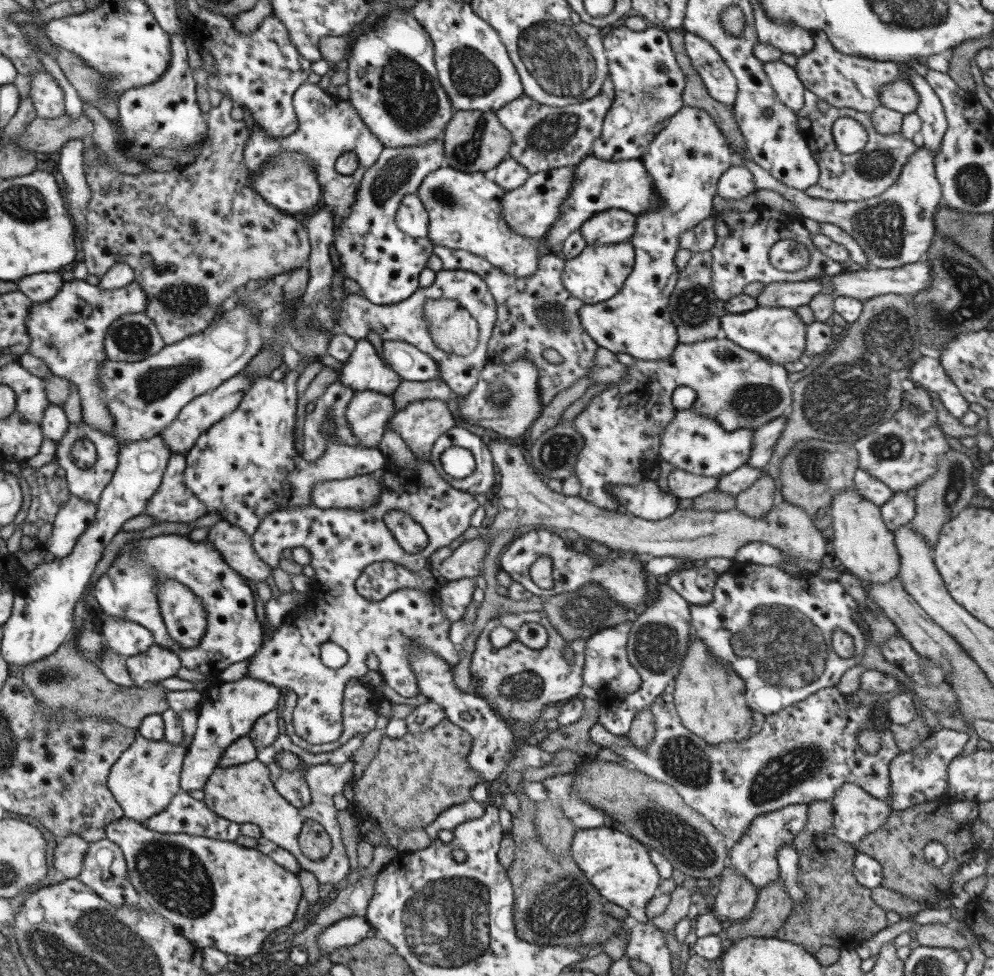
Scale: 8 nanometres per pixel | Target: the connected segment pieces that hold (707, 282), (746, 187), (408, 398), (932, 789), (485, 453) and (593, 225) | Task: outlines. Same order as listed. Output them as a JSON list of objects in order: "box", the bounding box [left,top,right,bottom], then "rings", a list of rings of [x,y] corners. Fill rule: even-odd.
[{"box":[669,252,721,344],"rings":[[[697,252],[691,254],[687,266],[679,272],[679,278],[671,290],[669,296],[669,316],[675,324],[679,344],[697,344],[703,340],[713,340],[721,328],[719,312],[715,308],[717,296],[713,292],[713,272],[711,272],[711,254],[709,252]]]},{"box":[715,164,757,200],"rings":[[[733,164],[727,172],[721,174],[721,178],[715,184],[715,194],[723,200],[741,200],[755,190],[757,188],[751,172],[741,164]]]},{"box":[393,380,455,408],"rings":[[[401,380],[399,384],[393,386],[393,392],[395,392],[397,408],[405,408],[409,402],[417,402],[417,400],[441,400],[445,404],[455,394],[449,390],[449,386],[443,380],[431,380],[431,382]]]},{"box":[889,730,969,810],"rings":[[[939,730],[913,750],[895,756],[889,762],[889,780],[895,798],[891,810],[907,810],[943,796],[947,790],[947,768],[953,762],[953,758],[957,758],[957,754],[963,750],[967,740],[969,740],[967,734],[959,734],[953,730]]]},{"box":[429,428,497,492],"rings":[[[449,428],[445,434],[441,434],[433,448],[431,448],[431,458],[429,462],[435,466],[437,474],[447,482],[451,484],[453,488],[461,490],[461,492],[487,492],[489,488],[493,488],[497,482],[493,480],[493,458],[491,458],[491,452],[489,448],[481,442],[479,436],[471,434],[469,430],[463,430],[463,428]],[[453,446],[459,446],[459,448],[467,448],[471,450],[473,458],[475,458],[475,470],[467,476],[467,478],[453,478],[449,476],[443,466],[441,466],[441,454],[447,450],[447,448],[453,448]]]},{"box":[581,208,635,246],"rings":[[[611,208],[599,212],[581,224],[581,236],[587,246],[603,246],[603,244],[619,244],[629,242],[635,234],[635,220],[631,212]]]}]

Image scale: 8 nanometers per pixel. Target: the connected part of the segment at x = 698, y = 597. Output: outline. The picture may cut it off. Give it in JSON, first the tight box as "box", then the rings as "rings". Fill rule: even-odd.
{"box":[667,566,717,606],"rings":[[[687,566],[687,570],[669,574],[667,586],[689,606],[707,606],[713,600],[713,584],[717,574],[703,566]]]}

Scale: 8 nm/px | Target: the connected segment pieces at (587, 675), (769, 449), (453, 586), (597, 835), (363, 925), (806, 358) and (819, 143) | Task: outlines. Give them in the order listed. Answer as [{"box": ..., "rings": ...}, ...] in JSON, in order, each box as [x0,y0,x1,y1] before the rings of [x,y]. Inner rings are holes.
[{"box":[583,620,639,694],"rings":[[[627,620],[623,624],[617,624],[613,628],[601,630],[595,636],[591,636],[585,644],[585,664],[583,664],[583,684],[595,690],[607,688],[615,694],[629,694],[635,692],[639,688],[639,676],[637,672],[631,668],[629,660],[627,660],[627,634],[631,632],[633,622]]]},{"box":[747,414,789,468],"rings":[[[781,414],[781,416],[769,420],[767,424],[759,426],[759,428],[755,430],[753,452],[751,452],[753,456],[749,456],[749,462],[747,462],[747,464],[755,466],[755,468],[765,468],[765,466],[767,466],[767,462],[769,462],[771,456],[773,456],[775,442],[779,440],[779,436],[781,436],[787,420],[789,420],[789,416],[787,416],[787,414]]]},{"box":[439,578,477,626],"rings":[[[463,578],[457,582],[449,582],[439,592],[439,614],[443,620],[451,626],[453,622],[459,622],[467,610],[467,606],[473,600],[473,590],[477,588],[477,582],[473,578]]]},{"box":[571,828,661,922],"rings":[[[591,828],[577,830],[571,838],[573,862],[583,870],[585,878],[597,888],[597,892],[613,904],[623,906],[629,912],[629,922],[645,922],[645,904],[659,894],[661,876],[657,874],[649,850],[615,828]]]},{"box":[317,916,369,954],"rings":[[[349,916],[333,922],[317,936],[317,950],[319,954],[331,954],[337,948],[347,948],[361,942],[369,930],[369,922],[361,916]]]},{"box":[783,322,837,372],"rings":[[[811,322],[807,326],[807,332],[805,332],[805,352],[803,352],[803,356],[799,360],[795,360],[795,362],[785,362],[783,368],[787,372],[799,372],[805,366],[809,366],[809,362],[811,362],[811,358],[815,354],[821,354],[821,352],[827,350],[827,346],[829,346],[835,332],[837,330],[829,322],[825,322],[825,324]]]},{"box":[797,92,919,202],"rings":[[[805,92],[805,102],[797,114],[799,118],[799,130],[805,136],[805,142],[809,146],[809,152],[819,168],[819,180],[813,184],[813,188],[807,188],[805,194],[813,200],[829,200],[829,202],[865,202],[867,198],[875,198],[889,190],[889,186],[895,186],[895,182],[903,174],[903,166],[909,164],[911,156],[919,150],[919,140],[905,140],[901,134],[887,134],[881,136],[873,130],[871,114],[863,112],[843,112],[833,106],[827,106],[823,100],[817,100],[813,92]],[[849,116],[855,122],[863,124],[863,130],[867,132],[869,142],[863,150],[855,154],[839,154],[835,150],[833,138],[831,138],[831,126],[837,118]]]}]

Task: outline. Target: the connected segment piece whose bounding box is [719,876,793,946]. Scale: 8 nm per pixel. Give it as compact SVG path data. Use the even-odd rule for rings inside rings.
M779 876L777 880L771 880L757 890L757 902L749 920L743 924L727 924L719 936L725 946L745 938L773 938L777 928L789 918L791 908L793 898L789 896L787 886Z

